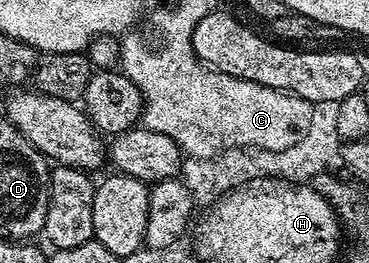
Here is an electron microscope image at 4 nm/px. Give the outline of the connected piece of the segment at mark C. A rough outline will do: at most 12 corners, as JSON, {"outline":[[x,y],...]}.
{"outline":[[192,16],[118,68],[185,157],[281,152],[313,104],[200,63]]}

